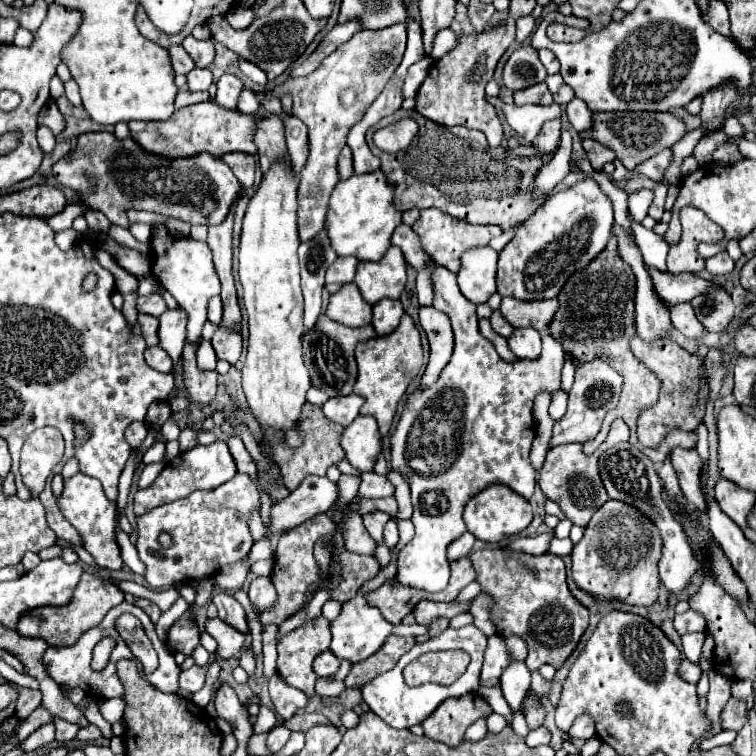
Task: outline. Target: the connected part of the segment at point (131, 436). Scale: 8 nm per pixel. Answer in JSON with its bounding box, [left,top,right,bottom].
[125,422,147,449]

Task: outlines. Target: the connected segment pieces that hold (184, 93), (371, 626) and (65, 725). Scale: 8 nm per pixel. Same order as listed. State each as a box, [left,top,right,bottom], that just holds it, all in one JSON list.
[[175,89,211,109],[331,591,427,663],[53,719,81,741]]

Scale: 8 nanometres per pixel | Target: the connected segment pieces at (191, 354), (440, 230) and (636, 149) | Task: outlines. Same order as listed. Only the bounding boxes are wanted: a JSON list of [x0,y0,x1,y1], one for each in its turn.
[[183,341,218,405],[413,207,503,273],[581,111,687,171]]

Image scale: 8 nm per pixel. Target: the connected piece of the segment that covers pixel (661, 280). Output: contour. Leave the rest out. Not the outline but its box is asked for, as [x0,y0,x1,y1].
[645,265,711,309]

